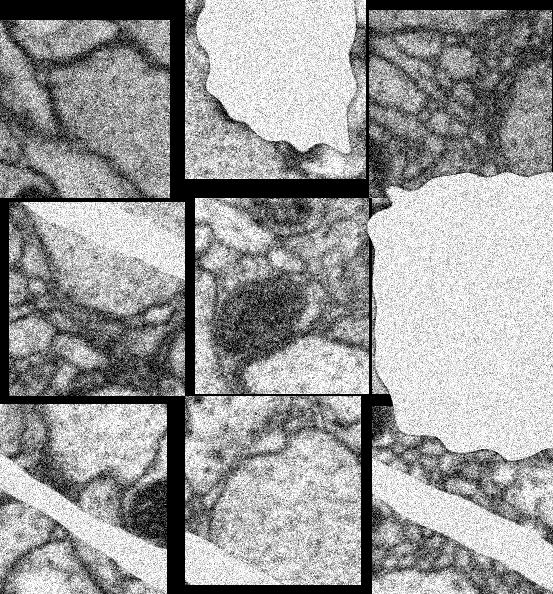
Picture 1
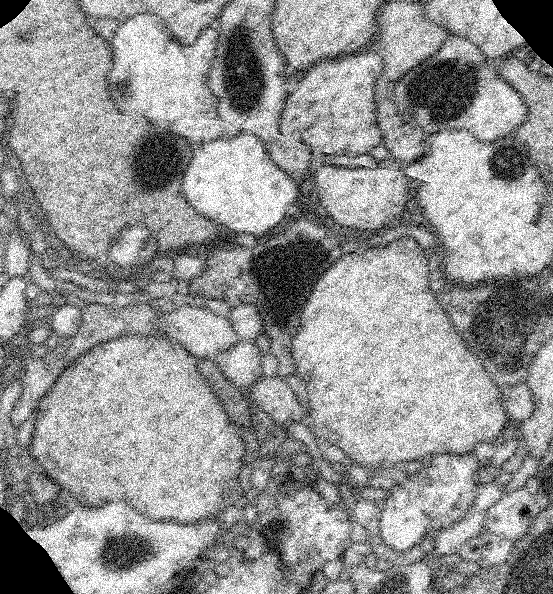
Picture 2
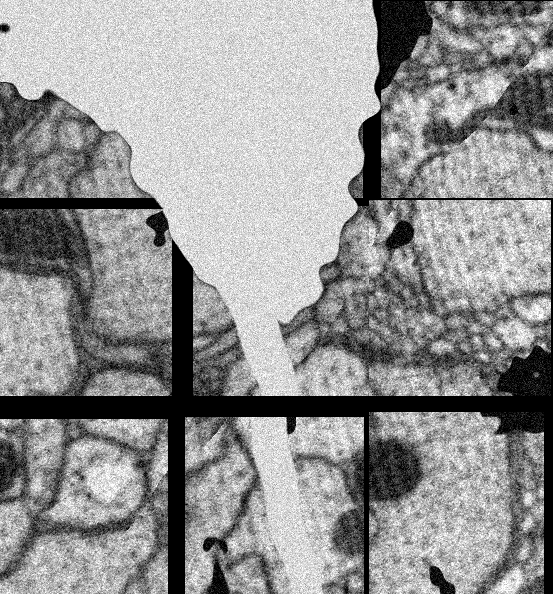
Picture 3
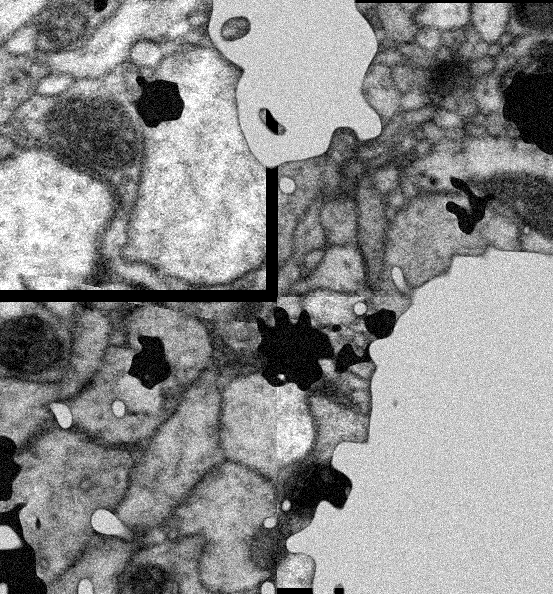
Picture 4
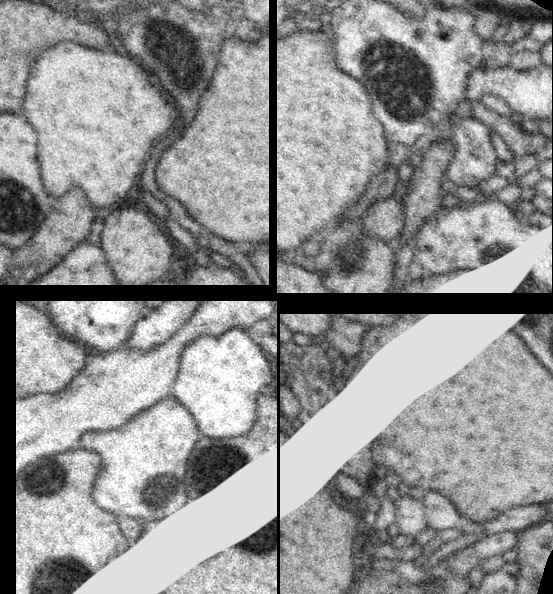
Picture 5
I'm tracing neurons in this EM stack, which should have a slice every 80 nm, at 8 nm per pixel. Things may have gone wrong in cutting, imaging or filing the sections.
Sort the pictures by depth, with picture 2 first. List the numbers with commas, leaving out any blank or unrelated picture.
2, 4, 1, 3, 5

